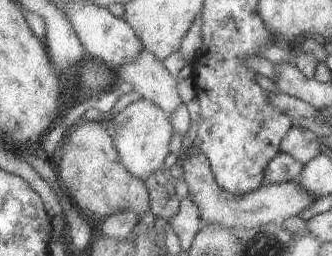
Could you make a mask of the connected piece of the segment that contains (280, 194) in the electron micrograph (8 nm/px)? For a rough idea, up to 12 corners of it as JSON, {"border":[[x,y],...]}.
{"border":[[202,151],[179,157],[202,224],[254,228],[315,199],[296,182],[236,196],[215,183]]}

